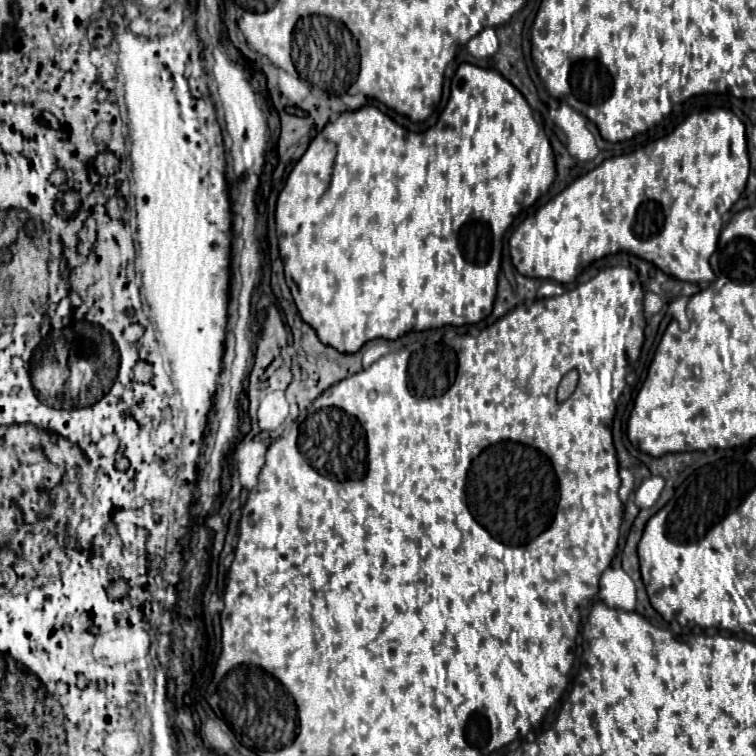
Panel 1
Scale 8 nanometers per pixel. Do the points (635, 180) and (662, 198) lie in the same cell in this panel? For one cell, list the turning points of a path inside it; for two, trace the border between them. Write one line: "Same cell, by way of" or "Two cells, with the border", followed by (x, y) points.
Same cell, by way of (643, 175)

